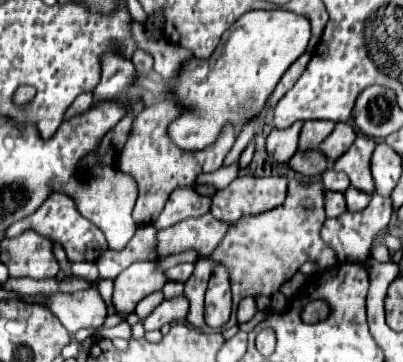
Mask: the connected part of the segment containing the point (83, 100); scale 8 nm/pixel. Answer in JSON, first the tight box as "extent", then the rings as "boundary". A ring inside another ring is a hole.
{"extent":[65,91,93,119],"boundary":[[[91,91],[81,93],[81,95],[73,101],[73,105],[67,109],[65,119],[71,119],[71,117],[75,117],[75,115],[79,115],[79,113],[85,113],[91,105],[93,105],[93,93],[91,93]]]}

